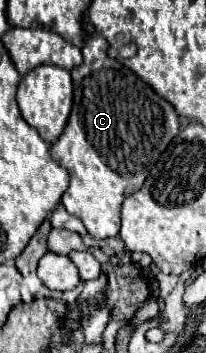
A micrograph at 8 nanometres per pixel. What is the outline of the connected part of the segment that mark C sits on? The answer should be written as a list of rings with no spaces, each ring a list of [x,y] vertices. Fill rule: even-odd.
[[[84,18],[84,32],[86,32],[86,38],[84,38],[84,46],[80,48],[84,60],[80,66],[70,70],[72,82],[74,82],[72,112],[70,112],[64,132],[50,146],[50,154],[70,174],[70,186],[62,196],[64,208],[84,222],[90,236],[102,240],[102,238],[118,236],[120,206],[122,206],[124,194],[132,194],[132,192],[140,190],[140,186],[148,178],[150,170],[158,162],[160,154],[166,150],[166,146],[172,142],[172,138],[178,134],[180,120],[178,120],[178,114],[170,102],[160,98],[146,82],[142,82],[122,62],[118,62],[106,54],[106,48],[108,48],[106,40],[100,34],[96,34],[94,26],[86,18]]]

